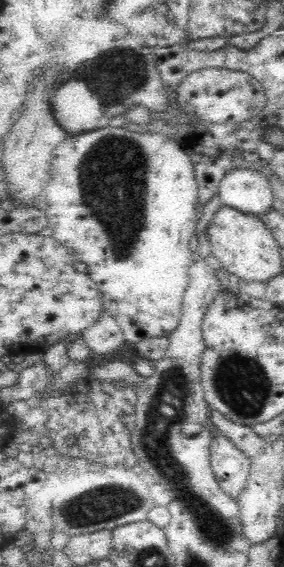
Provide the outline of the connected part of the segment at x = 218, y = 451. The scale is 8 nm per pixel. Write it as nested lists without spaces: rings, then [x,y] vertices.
[[[213,431],[210,466],[218,484],[232,499],[237,500],[240,491],[245,487],[253,463],[254,460],[236,448],[228,437]]]

